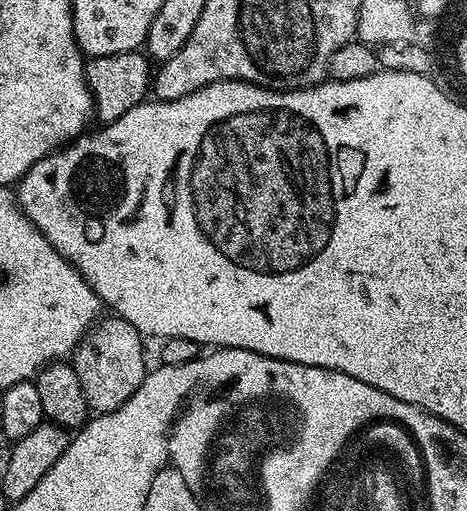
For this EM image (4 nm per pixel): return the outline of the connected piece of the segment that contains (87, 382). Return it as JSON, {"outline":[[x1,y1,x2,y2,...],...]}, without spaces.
{"outline":[[111,318,93,326,71,356,71,363,81,381,87,405,96,413,107,413,119,408,140,387,147,373,143,360,143,336,124,318]]}

